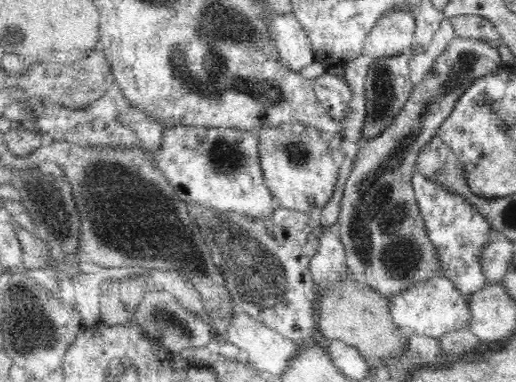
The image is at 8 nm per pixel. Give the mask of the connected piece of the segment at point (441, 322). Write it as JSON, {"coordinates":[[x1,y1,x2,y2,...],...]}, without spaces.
{"coordinates":[[441,274,426,282,417,282,407,291,389,298,389,311,395,325,405,332,411,331,435,339,448,331,468,329,468,321,472,318,468,306,469,299,455,288,455,283]]}

